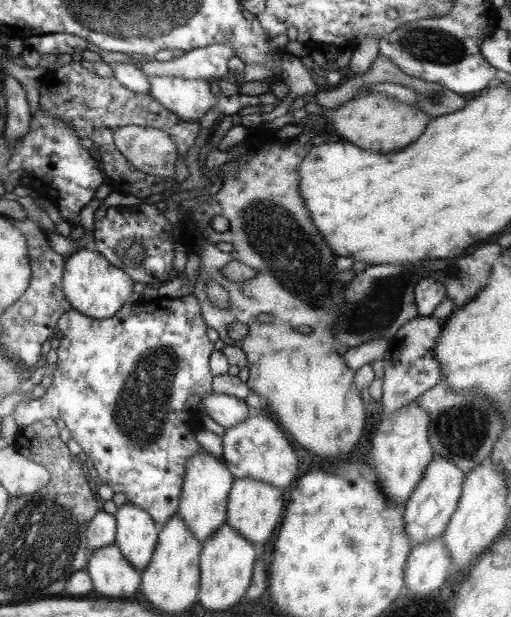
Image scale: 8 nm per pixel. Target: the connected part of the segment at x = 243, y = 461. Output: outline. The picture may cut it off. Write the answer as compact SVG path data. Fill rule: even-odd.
M265 407L261 410L250 409L250 414L248 414L246 420L242 420L240 424L226 429L224 436L222 436L222 460L226 464L226 468L230 470L235 478L261 480L288 491L294 485L294 478L298 474L298 456L296 456L290 440L286 438L286 434L284 433L284 430L282 430L281 426Z

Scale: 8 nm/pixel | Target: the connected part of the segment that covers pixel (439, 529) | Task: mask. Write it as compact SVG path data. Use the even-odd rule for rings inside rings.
M442 455L434 456L420 482L414 487L412 494L404 504L404 530L412 544L419 545L425 540L443 536L448 521L459 503L464 482L465 474L458 466L454 466Z

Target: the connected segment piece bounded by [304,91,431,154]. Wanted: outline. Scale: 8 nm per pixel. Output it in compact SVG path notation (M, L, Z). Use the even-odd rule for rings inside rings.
M374 91L360 93L357 97L344 102L337 109L321 106L315 101L306 103L304 108L309 116L317 115L331 118L342 141L380 154L391 153L409 146L423 133L431 120L418 107Z

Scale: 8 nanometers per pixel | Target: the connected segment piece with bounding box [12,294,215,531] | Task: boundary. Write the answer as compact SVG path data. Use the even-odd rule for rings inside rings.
M194 294L186 295L180 298L156 297L156 302L150 304L134 304L134 298L130 300L130 304L124 304L112 318L92 318L85 314L79 313L78 310L71 308L65 312L58 321L58 330L62 332L63 337L57 348L57 364L58 367L53 371L53 380L47 388L46 394L42 398L33 399L30 401L21 401L16 404L12 416L16 421L16 427L25 428L26 426L34 425L34 422L40 422L43 419L50 418L52 421L62 420L66 428L70 431L72 440L76 440L80 444L84 454L92 463L94 469L98 473L99 483L108 484L114 489L115 493L122 492L126 495L127 503L135 504L142 507L156 523L157 530L162 530L162 525L166 522L170 515L176 514L179 509L181 488L183 478L186 471L188 458L196 453L209 453L203 449L194 437L198 432L204 430L202 418L199 416L199 411L192 410L186 404L189 396L198 396L204 398L208 394L213 393L213 374L209 365L210 355L214 351L214 343L208 339L206 330L208 325L202 318L201 308L198 299Z

